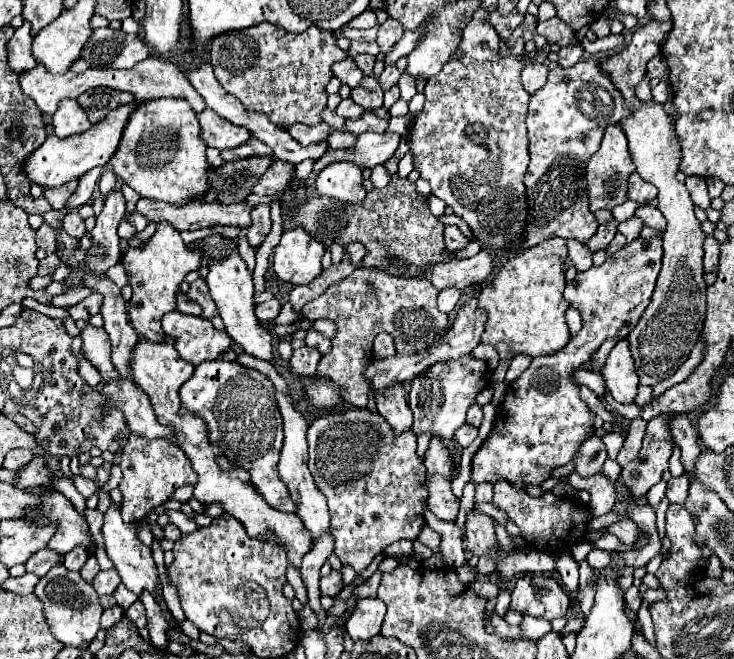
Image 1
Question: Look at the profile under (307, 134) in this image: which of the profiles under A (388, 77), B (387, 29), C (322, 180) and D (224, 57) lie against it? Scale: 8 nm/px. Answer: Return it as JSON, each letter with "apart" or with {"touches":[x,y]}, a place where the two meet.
{"A":"apart","B":"apart","C":"apart","D":{"touches":[304,123]}}

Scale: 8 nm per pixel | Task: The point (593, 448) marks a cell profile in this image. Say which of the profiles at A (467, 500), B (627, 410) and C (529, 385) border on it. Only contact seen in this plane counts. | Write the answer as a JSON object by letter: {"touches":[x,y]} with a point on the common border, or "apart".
{"A":"apart","B":"apart","C":{"touches":[578,445]}}

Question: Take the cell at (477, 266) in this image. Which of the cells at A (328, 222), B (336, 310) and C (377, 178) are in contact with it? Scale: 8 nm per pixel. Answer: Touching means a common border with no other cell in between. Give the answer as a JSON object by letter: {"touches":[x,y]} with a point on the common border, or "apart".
{"A":{"touches":[436,265]},"B":{"touches":[431,283]},"C":"apart"}

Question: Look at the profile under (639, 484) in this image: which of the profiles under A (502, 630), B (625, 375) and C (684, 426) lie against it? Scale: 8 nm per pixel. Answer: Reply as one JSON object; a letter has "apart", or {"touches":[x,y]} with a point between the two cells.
{"A":"apart","B":"apart","C":{"touches":[669,427]}}

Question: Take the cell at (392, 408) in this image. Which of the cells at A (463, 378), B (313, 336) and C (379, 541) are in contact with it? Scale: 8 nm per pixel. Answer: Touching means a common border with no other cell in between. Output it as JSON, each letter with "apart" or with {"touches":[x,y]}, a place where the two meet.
{"A":{"touches":[410,409]},"B":"apart","C":{"touches":[390,426]}}

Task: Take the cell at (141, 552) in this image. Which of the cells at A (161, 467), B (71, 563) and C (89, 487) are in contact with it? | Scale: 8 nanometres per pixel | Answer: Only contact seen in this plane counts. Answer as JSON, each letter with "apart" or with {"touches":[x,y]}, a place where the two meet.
{"A":{"touches":[124,519]},"B":"apart","C":"apart"}

